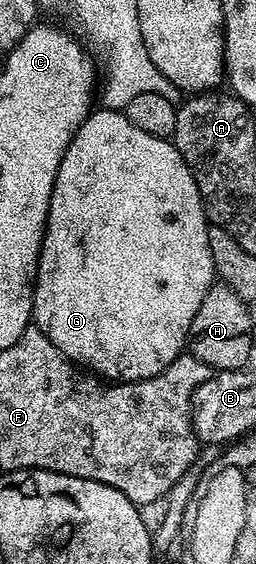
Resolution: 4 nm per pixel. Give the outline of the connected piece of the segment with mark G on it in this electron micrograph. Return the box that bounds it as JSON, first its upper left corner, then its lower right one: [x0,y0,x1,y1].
[33,107,216,382]

